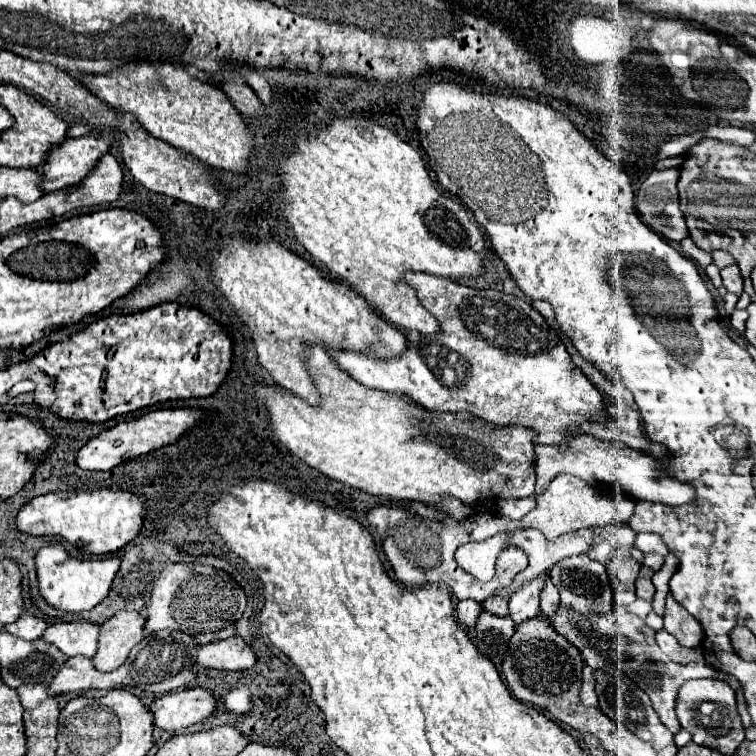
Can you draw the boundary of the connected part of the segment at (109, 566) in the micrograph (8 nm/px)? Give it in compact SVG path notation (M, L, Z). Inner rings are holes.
M60 543L44 545L36 555L36 571L42 597L56 609L70 613L80 613L96 607L108 595L118 569L120 569L120 557L80 561L72 557Z

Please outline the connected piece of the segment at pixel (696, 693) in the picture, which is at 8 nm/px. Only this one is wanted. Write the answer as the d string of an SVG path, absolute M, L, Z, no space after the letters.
M720 679L686 681L686 685L682 685L678 693L676 713L680 725L690 731L692 741L698 745L708 745L710 749L716 749L724 755L732 755L744 741L744 725L738 715L736 693L726 681Z

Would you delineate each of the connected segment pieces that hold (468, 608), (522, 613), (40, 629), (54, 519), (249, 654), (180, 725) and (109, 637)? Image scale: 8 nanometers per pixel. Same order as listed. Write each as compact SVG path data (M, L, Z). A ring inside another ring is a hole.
M466 599L466 601L460 601L456 605L456 615L458 615L458 623L466 625L466 627L474 627L478 623L478 617L480 617L480 609L482 605L472 601L472 599Z
M544 571L542 575L534 577L532 581L526 581L518 591L510 597L510 617L520 623L524 619L536 617L540 613L540 593L550 579L550 571Z
M22 613L22 617L10 625L6 625L6 631L16 635L16 637L22 637L22 639L28 639L28 641L34 641L34 639L40 639L44 635L44 631L48 629L48 621L46 619L40 619L40 617L34 617L30 613Z
M124 489L56 491L34 497L16 517L18 529L30 535L62 535L84 553L106 555L134 541L144 527L146 497Z
M232 637L216 643L202 645L196 655L198 665L208 669L242 671L256 665L256 653L242 637Z
M194 687L164 695L156 699L150 709L156 727L164 731L180 731L210 717L216 711L216 697L210 689Z
M118 611L106 623L100 625L100 643L98 651L92 657L98 671L118 669L132 647L144 639L146 619L140 611Z

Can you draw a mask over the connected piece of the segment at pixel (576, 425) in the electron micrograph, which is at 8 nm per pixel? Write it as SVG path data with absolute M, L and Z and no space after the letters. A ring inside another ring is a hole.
M406 273L404 279L416 289L420 303L438 319L442 331L438 335L420 335L416 345L408 345L402 357L390 361L378 361L354 351L328 351L340 369L346 369L362 385L408 395L428 411L468 411L494 425L530 427L538 433L536 443L544 445L564 445L574 433L584 433L584 421L598 421L602 413L608 413L602 395L574 365L556 331L524 299L502 291L466 287L426 273Z

